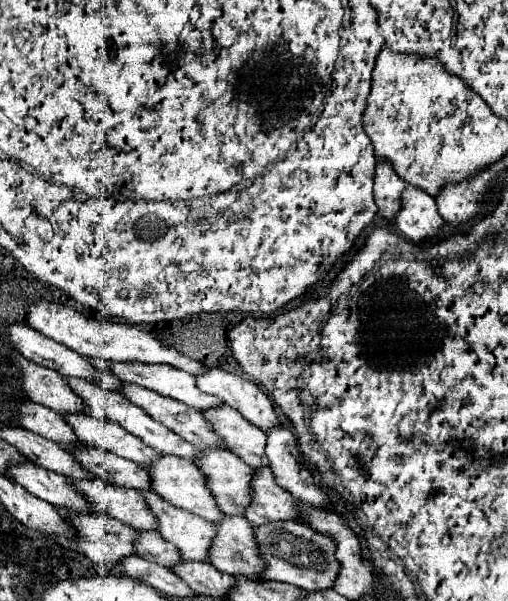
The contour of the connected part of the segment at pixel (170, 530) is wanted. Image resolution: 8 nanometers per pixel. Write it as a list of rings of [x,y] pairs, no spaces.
[[[143,493],[155,519],[157,531],[165,541],[179,547],[181,557],[187,561],[209,561],[209,537],[213,537],[213,525],[201,517],[169,505],[153,493]]]

